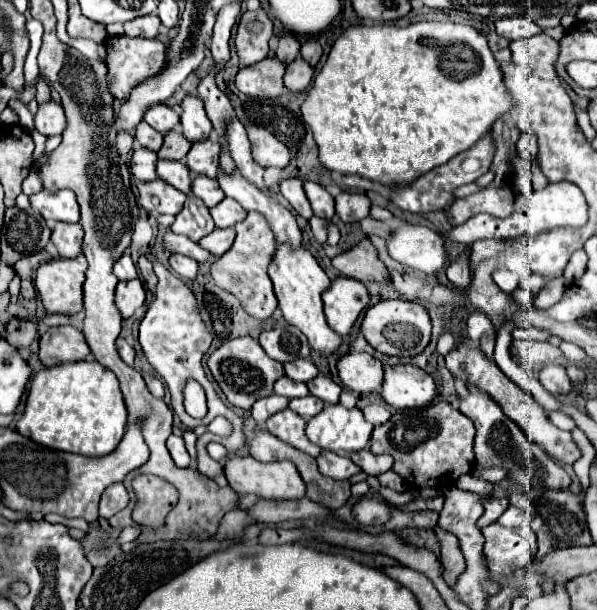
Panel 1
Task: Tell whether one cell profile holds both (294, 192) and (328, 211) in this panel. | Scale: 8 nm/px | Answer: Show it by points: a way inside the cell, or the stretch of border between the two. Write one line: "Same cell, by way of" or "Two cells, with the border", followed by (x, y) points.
Two cells, with the border (305, 182), (304, 189), (308, 201), (310, 202), (313, 211), (313, 216)

